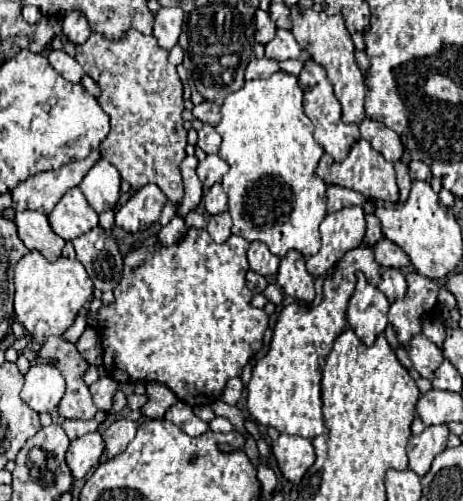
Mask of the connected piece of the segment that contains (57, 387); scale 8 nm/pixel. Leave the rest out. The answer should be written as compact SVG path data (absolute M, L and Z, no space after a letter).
M37 364L25 374L21 398L35 412L53 412L65 394L65 380L55 366Z

